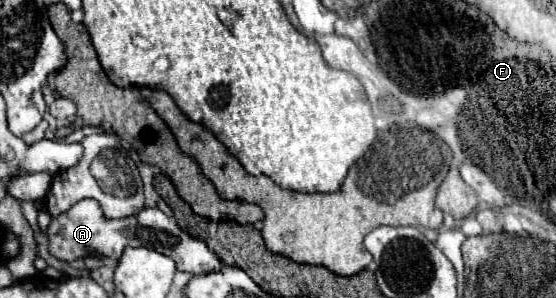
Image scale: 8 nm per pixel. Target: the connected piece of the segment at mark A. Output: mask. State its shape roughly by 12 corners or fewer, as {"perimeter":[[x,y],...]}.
{"perimeter":[[85,198],[53,218],[51,256],[119,258],[153,248],[177,270],[215,272],[219,258],[159,208],[107,220]]}

